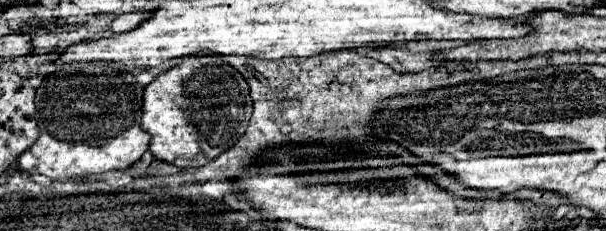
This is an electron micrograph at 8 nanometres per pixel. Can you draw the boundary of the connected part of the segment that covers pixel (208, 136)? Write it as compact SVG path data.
M187 56L179 66L161 72L143 92L141 128L151 136L149 150L155 158L179 168L205 166L227 148L231 148L247 128L253 104L245 78L219 56Z

